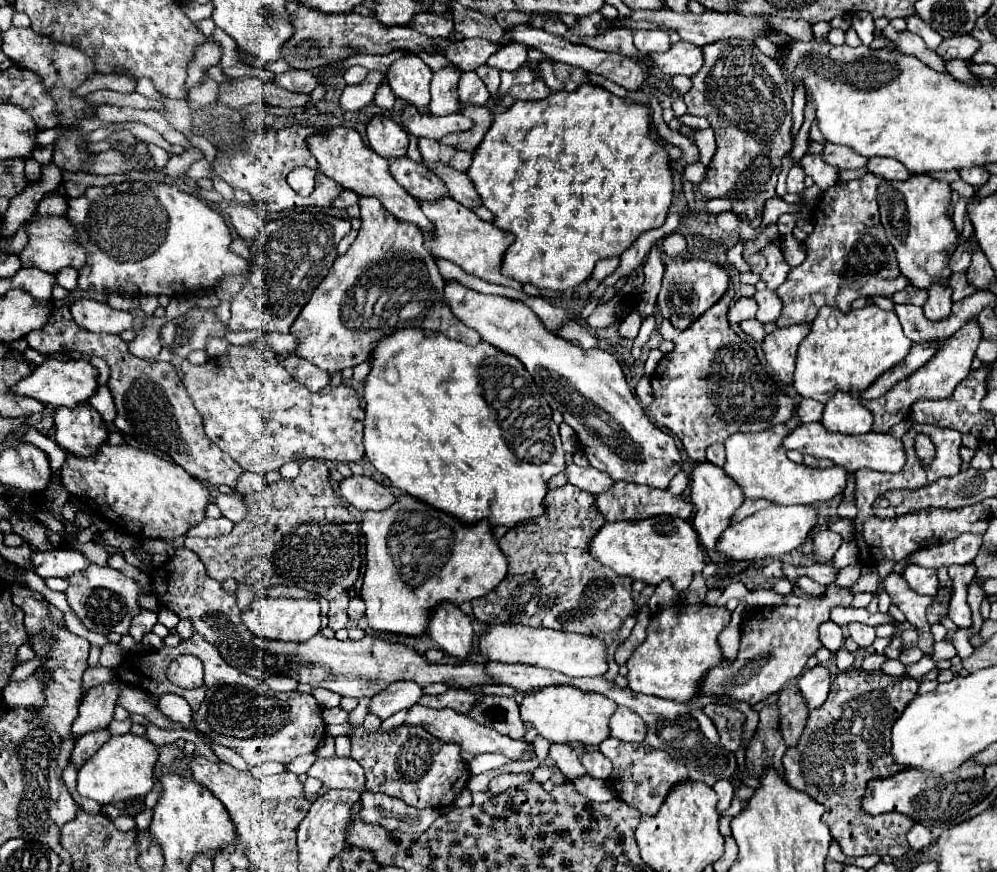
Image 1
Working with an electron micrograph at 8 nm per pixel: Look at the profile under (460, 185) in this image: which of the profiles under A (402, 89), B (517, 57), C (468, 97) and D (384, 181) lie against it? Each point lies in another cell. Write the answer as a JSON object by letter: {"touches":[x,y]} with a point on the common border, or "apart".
{"A":"apart","B":"apart","C":"apart","D":"apart"}

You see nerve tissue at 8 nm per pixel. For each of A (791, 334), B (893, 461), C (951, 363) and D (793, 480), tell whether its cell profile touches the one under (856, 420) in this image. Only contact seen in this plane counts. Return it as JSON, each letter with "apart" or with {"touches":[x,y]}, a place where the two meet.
{"A":"apart","B":{"touches":[841,432]},"C":{"touches":[871,413]},"D":"apart"}

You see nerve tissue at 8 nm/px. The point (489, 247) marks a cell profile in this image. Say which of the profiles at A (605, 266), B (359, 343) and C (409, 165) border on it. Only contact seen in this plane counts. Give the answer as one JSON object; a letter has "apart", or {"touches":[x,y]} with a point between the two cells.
{"A":"apart","B":{"touches":[426,247]},"C":{"touches":[435,201]}}

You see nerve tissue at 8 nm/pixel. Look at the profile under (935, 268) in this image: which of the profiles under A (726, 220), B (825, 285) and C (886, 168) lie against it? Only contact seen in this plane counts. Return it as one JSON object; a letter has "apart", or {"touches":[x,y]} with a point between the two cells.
{"A":"apart","B":{"touches":[886,237]},"C":{"touches":[899,180]}}

